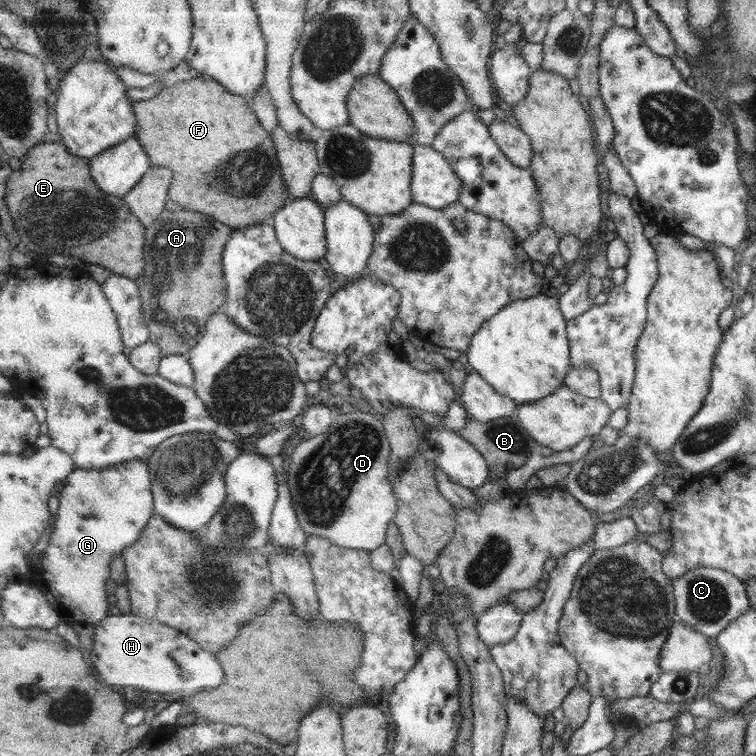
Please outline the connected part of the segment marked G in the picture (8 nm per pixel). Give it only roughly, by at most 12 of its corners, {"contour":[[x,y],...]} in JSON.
{"contour":[[150,466],[76,468],[39,584],[62,621],[113,610],[111,560],[155,514]]}

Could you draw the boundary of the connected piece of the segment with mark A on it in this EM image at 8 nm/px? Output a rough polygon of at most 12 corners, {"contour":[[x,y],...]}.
{"contour":[[167,210],[135,280],[150,340],[188,356],[227,300],[233,228]]}

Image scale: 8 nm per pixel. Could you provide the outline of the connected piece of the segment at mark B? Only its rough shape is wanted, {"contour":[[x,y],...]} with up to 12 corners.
{"contour":[[519,419],[458,430],[503,479],[539,445]]}

